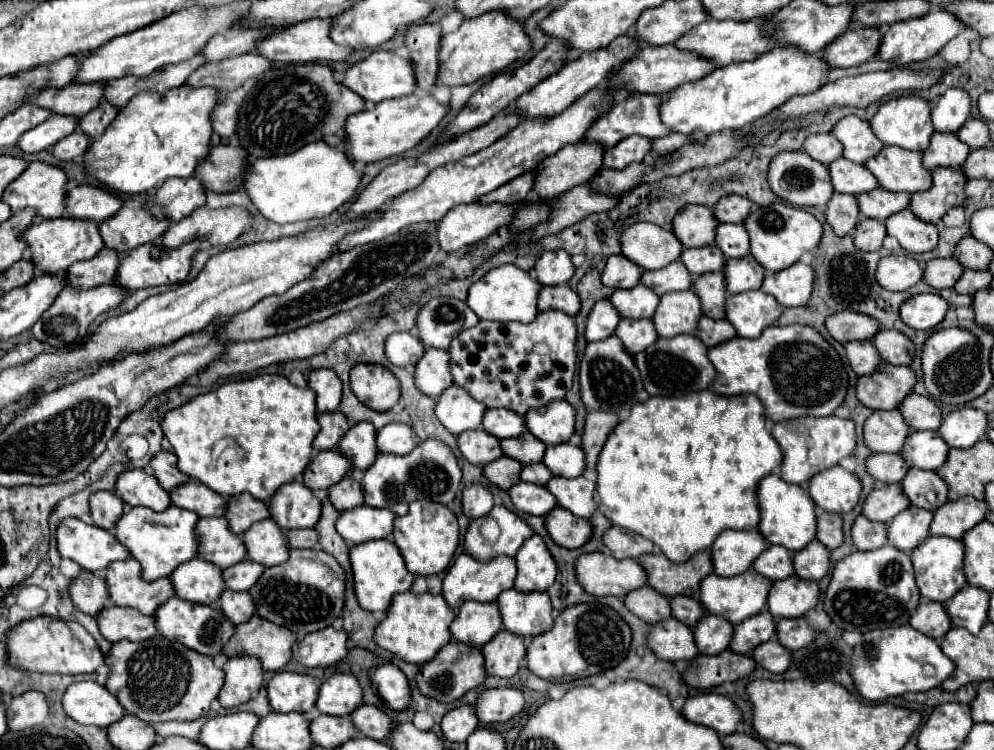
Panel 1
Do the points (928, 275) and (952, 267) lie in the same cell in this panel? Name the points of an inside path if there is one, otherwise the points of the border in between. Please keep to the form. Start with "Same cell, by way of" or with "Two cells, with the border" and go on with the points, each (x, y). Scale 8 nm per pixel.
Same cell, by way of (940, 267)

